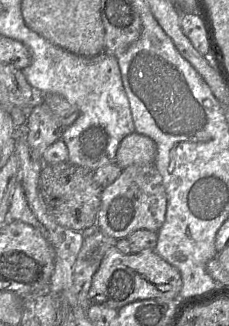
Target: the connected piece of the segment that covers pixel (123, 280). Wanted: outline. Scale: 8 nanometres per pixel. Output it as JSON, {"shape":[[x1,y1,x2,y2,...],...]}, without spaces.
{"shape":[[113,246,103,257,92,278,88,299,90,304,119,310,137,300,179,298,181,288,182,279,179,270,164,260,155,250,123,254]]}

